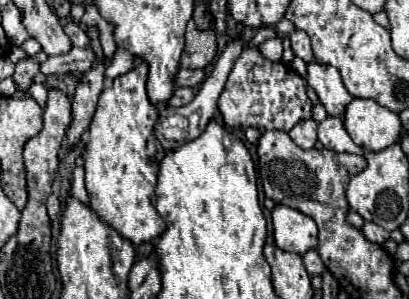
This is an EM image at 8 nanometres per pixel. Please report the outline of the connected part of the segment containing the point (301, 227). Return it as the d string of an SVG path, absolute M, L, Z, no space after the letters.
M277 204L271 212L273 220L273 238L281 250L305 254L311 248L317 248L317 226L313 218L301 214L295 208Z

